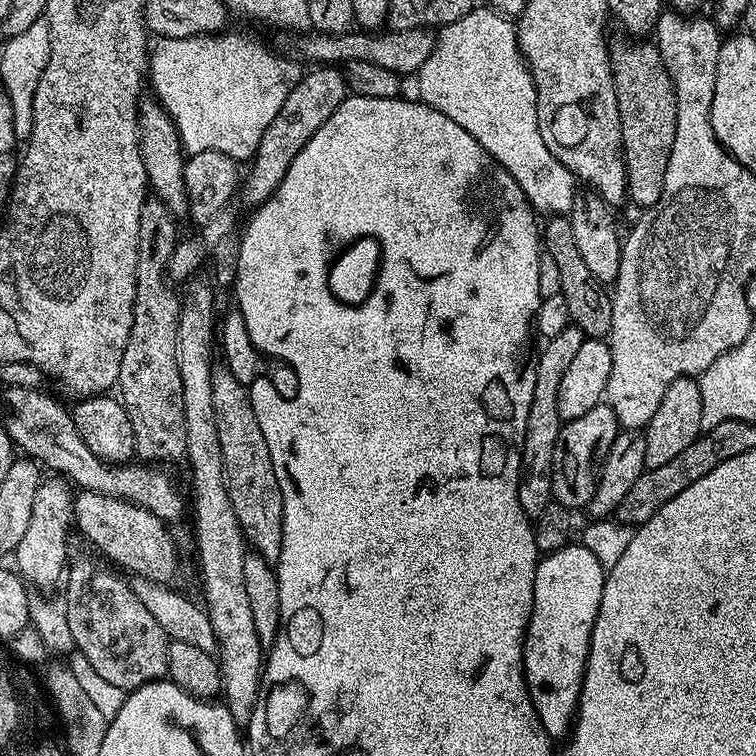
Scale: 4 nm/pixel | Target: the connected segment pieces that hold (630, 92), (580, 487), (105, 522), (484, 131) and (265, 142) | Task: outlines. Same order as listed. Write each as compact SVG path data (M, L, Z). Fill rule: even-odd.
M644 38L623 39L611 41L608 57L612 63L614 90L618 94L624 169L628 179L627 199L633 200L637 209L643 210L653 208L658 198L662 198L662 186L666 182L666 162L670 162L670 146L674 146L678 106L670 74L655 43Z
M606 402L594 406L594 410L589 410L578 418L561 423L550 473L555 503L563 504L569 510L587 509L596 493L600 472L604 469L606 458L614 446L614 438L621 430L614 410Z
M80 490L75 493L72 501L72 519L75 531L80 531L94 547L98 548L113 565L118 564L126 571L132 572L133 577L141 576L153 580L156 584L165 586L175 585L175 580L183 574L184 568L180 565L180 552L168 533L169 525L160 520L153 512L142 506L132 503L131 500L114 498L110 494L102 494L94 490Z
M476 6L472 12L456 22L450 22L436 32L436 45L430 50L430 58L422 62L420 71L415 73L419 99L434 110L446 114L453 122L458 122L466 134L474 137L483 148L496 159L507 172L522 186L525 198L537 213L548 212L549 217L567 216L574 206L578 191L577 181L570 170L546 150L542 134L538 130L538 110L536 109L536 87L524 57L520 55L516 25L511 19L492 11L487 6Z
M316 66L313 72L305 71L300 81L286 94L286 102L282 102L282 110L278 110L274 122L266 126L266 134L262 134L262 142L258 142L256 155L250 161L252 169L246 172L242 180L242 196L249 206L266 202L274 190L278 190L278 182L286 178L286 170L290 170L290 162L318 134L318 130L342 106L342 102L350 95L348 82L344 73L336 66Z

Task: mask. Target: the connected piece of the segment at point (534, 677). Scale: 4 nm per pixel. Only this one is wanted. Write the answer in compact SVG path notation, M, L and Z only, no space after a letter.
M580 542L547 553L536 566L532 617L524 631L524 681L546 734L553 738L567 737L576 719L605 575L598 558Z

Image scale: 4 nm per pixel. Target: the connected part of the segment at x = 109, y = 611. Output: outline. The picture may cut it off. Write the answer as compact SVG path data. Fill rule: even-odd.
M92 560L71 561L66 572L66 584L68 589L64 592L62 605L66 614L66 621L69 623L70 634L72 635L75 649L86 656L91 666L94 666L95 673L104 678L113 686L125 690L141 688L152 680L163 680L168 675L166 666L166 650L168 649L169 638L158 626L157 620L138 602L138 594L134 594L131 585L111 572L111 567L103 568Z

